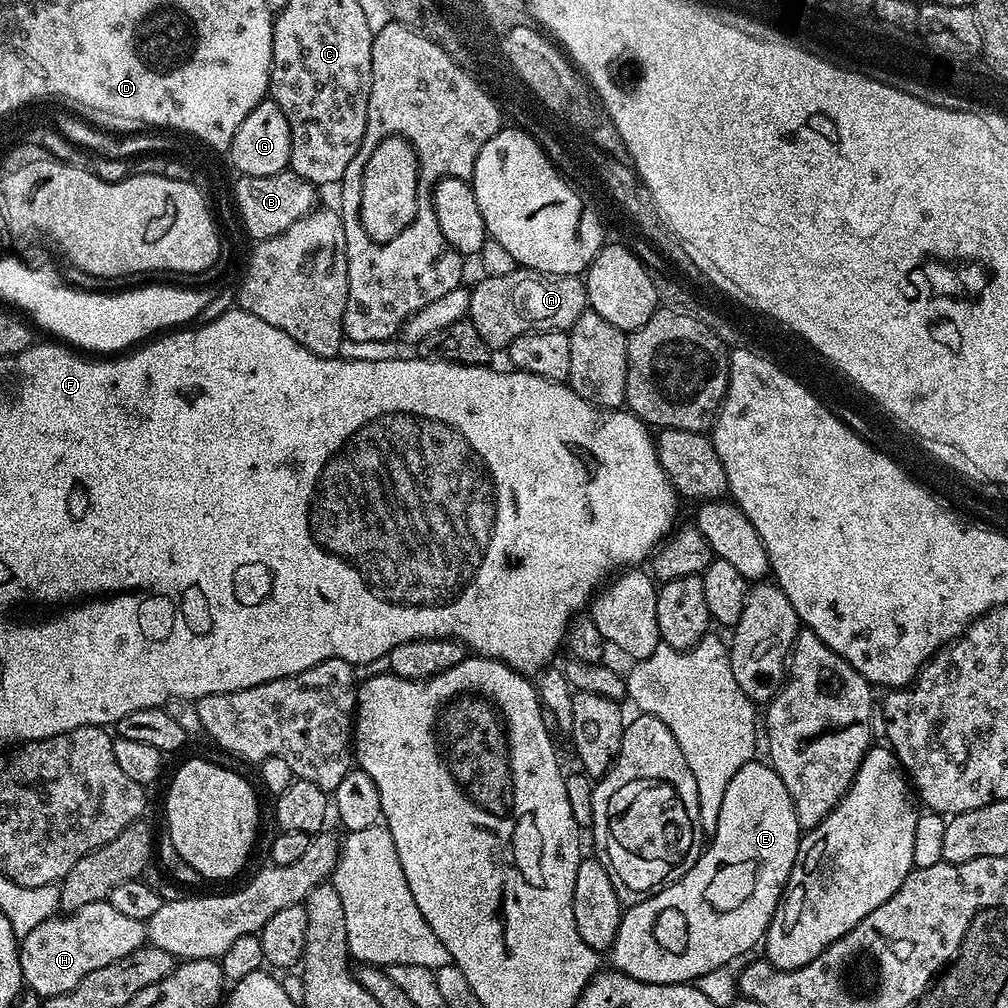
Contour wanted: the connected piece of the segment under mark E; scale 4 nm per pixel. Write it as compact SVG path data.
M753 762L742 766L742 770L738 770L738 774L734 774L734 778L730 778L730 786L726 786L726 794L722 798L722 810L718 810L718 826L715 832L711 833L709 842L701 851L700 857L694 862L694 866L690 866L690 870L686 870L686 874L682 874L682 878L678 878L678 882L674 882L670 886L666 886L656 896L649 896L646 900L646 909L648 908L648 956L624 956L618 964L619 971L624 972L630 978L641 980L642 982L650 982L651 984L686 984L693 982L700 975L706 975L712 970L719 968L727 968L732 964L731 960L736 960L739 956L747 957L751 948L759 949L761 947L764 935L768 933L770 922L774 918L774 910L780 901L780 895L784 892L784 887L788 881L790 870L794 866L794 858L798 854L798 846L802 829L796 811L794 810L794 802L790 798L790 790L786 790L786 782L782 782L782 778L778 778L778 774L772 768L771 763Z

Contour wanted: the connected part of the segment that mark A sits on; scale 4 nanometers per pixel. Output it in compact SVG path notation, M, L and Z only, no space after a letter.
M517 267L515 272L510 274L502 274L501 276L484 276L476 285L470 288L470 306L468 307L467 319L471 320L474 330L478 330L478 334L482 334L482 342L488 344L489 349L500 350L507 349L510 342L514 342L514 338L518 338L522 334L530 334L531 332L562 332L574 326L574 322L588 308L588 285L580 276L549 276L546 272L538 272L530 268Z

